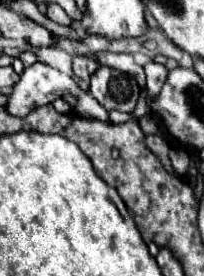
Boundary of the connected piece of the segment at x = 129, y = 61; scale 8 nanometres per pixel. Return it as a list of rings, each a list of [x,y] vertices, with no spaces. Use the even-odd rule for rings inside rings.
[[[96,52],[96,60],[98,60],[102,66],[108,66],[108,68],[112,68],[112,70],[118,70],[118,72],[126,72],[126,74],[134,76],[134,78],[136,78],[136,82],[138,82],[138,86],[140,86],[140,88],[144,88],[144,84],[146,84],[144,68],[142,68],[142,66],[138,66],[130,54]]]

